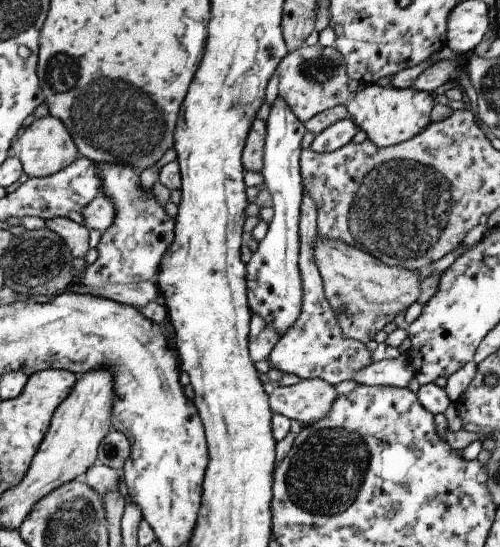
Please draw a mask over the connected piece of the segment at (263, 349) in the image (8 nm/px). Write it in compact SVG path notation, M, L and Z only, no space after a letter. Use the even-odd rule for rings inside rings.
M252 315L249 320L247 349L249 359L254 365L264 363L279 335L261 317Z

